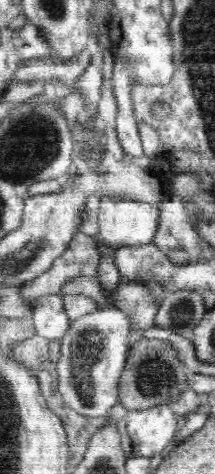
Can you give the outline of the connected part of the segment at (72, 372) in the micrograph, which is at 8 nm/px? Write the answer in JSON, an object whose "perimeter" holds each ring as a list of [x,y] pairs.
{"perimeter":[[[109,304],[71,320],[61,337],[60,358],[56,367],[58,391],[70,409],[84,417],[102,417],[118,404],[118,382],[133,342],[130,328],[129,317]]]}

